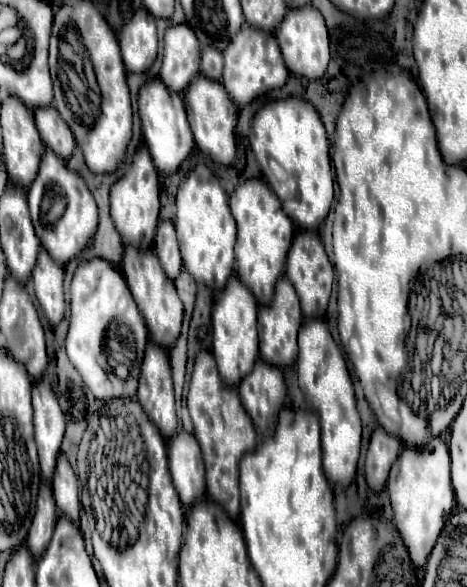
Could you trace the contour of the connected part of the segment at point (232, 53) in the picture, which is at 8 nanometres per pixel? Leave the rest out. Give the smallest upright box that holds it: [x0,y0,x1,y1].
[223,25,289,107]

